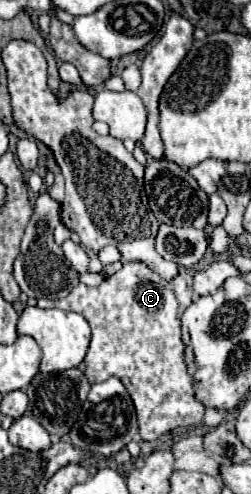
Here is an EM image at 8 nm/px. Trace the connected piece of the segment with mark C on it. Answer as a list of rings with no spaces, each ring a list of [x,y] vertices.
[[[123,262],[123,268],[113,276],[107,276],[99,286],[91,288],[85,284],[77,284],[67,298],[63,300],[47,300],[39,302],[43,308],[61,308],[71,310],[81,316],[91,326],[91,346],[85,356],[85,376],[89,384],[103,382],[111,376],[117,376],[127,392],[131,394],[139,418],[139,434],[143,440],[157,440],[163,434],[173,432],[179,426],[201,426],[205,416],[205,406],[199,404],[193,396],[195,380],[187,372],[185,364],[185,344],[181,340],[181,314],[191,304],[193,298],[193,276],[187,270],[173,280],[163,280],[159,274],[151,272],[151,268],[143,262]]]

